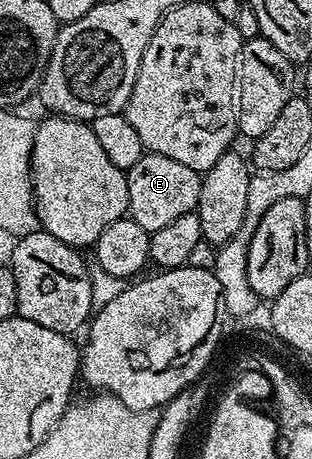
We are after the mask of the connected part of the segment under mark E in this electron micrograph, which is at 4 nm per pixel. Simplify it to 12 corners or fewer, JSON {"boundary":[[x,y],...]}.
{"boundary":[[146,152],[127,216],[154,232],[196,212],[202,173]]}

